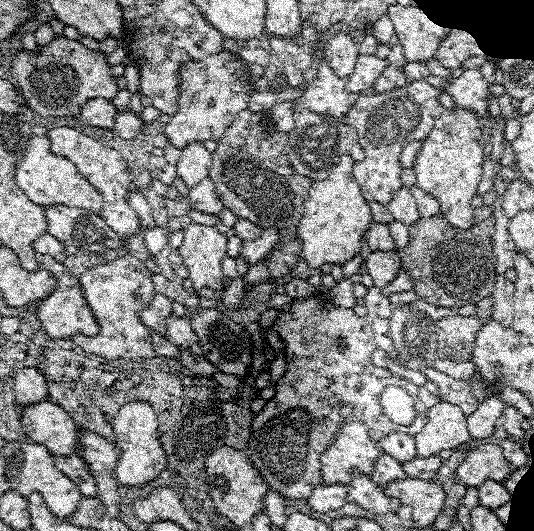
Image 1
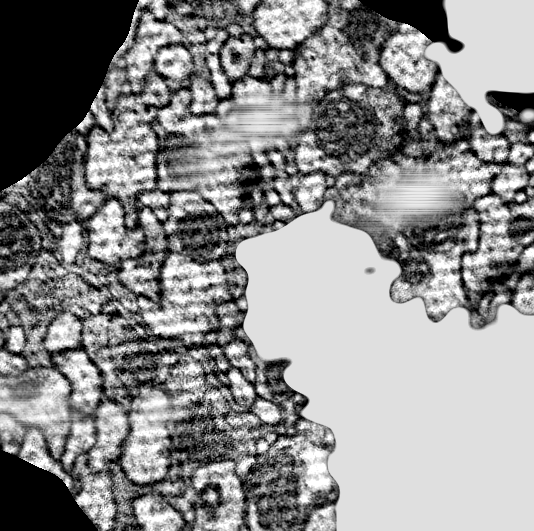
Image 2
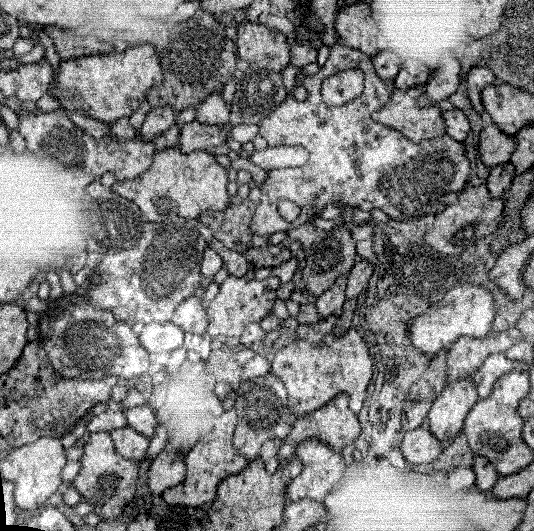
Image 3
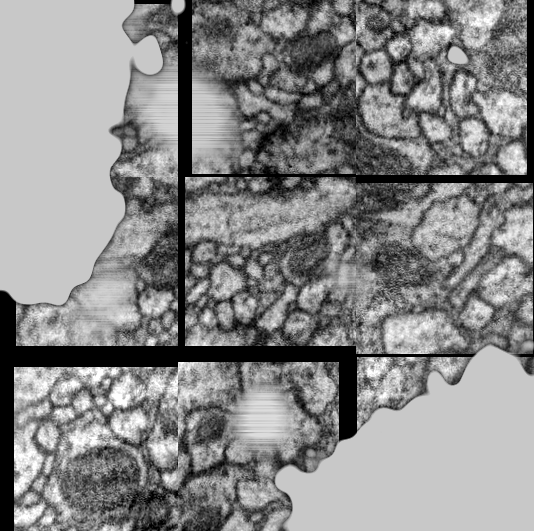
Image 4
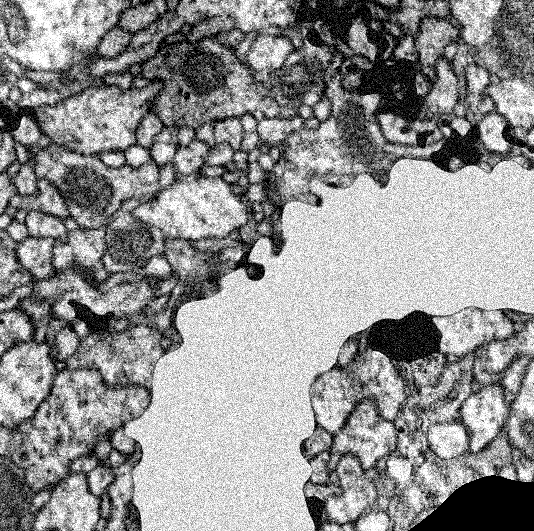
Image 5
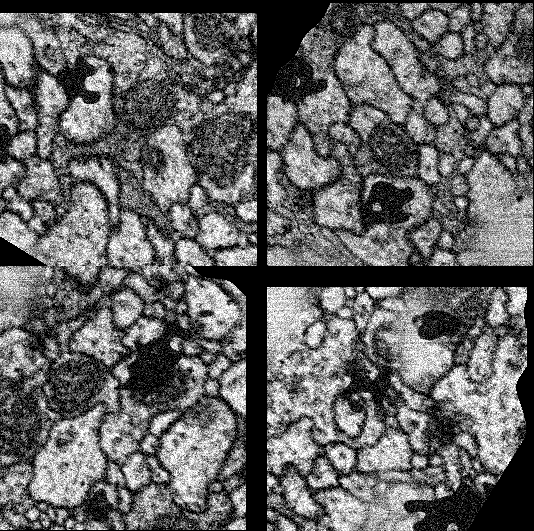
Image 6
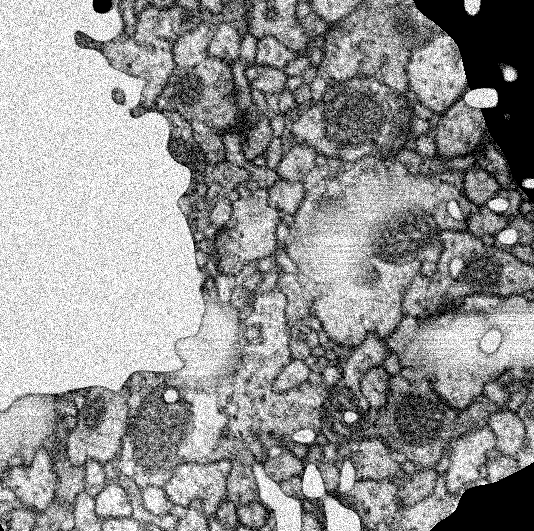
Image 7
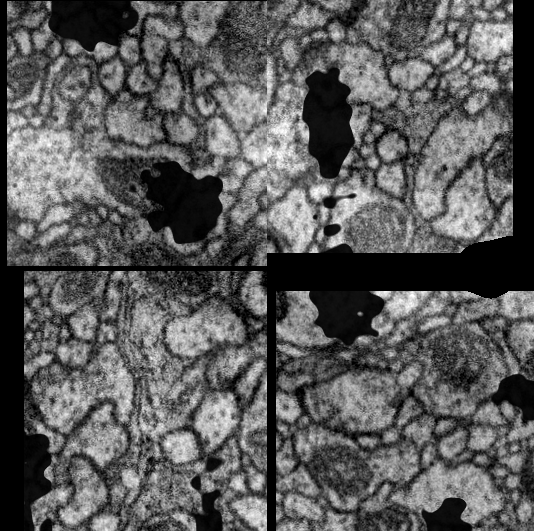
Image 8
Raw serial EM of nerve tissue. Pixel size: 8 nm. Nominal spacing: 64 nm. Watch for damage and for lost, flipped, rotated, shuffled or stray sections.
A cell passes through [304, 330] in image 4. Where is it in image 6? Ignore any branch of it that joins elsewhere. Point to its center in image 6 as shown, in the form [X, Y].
[424, 238]

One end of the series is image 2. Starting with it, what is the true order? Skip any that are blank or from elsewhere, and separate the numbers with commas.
2, 7, 3, 6, 1, 8, 5, 4

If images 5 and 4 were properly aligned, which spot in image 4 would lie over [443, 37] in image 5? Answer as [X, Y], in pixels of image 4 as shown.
[440, 33]

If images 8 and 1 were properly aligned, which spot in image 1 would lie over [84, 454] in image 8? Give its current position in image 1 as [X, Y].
[51, 288]

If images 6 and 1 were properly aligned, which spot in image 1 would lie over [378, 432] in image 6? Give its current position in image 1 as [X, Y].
[431, 413]

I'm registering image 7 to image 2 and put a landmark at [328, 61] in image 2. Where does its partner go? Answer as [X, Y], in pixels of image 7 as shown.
[358, 50]

